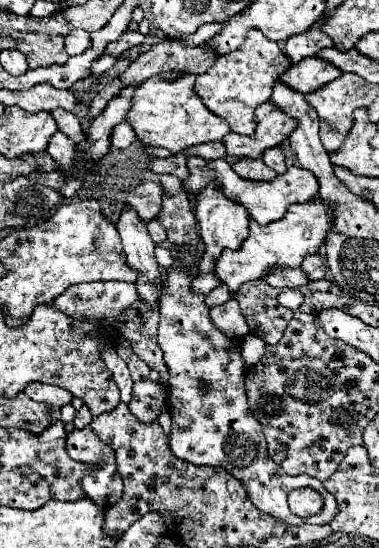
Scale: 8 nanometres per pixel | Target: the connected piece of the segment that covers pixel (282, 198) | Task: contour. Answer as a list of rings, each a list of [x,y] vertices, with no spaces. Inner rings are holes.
[[[189,157],[187,167],[191,171],[189,179],[183,181],[183,187],[185,187],[187,193],[197,195],[211,179],[219,179],[219,185],[223,187],[223,193],[229,199],[235,199],[235,201],[243,203],[249,209],[249,215],[261,225],[267,225],[271,221],[281,219],[289,205],[315,201],[317,195],[319,195],[319,183],[317,183],[315,175],[311,175],[311,171],[307,171],[303,167],[289,167],[283,175],[277,175],[273,181],[247,181],[247,179],[241,179],[239,175],[235,175],[235,171],[231,169],[231,165],[225,159],[207,161],[207,159],[201,159],[201,157]]]

